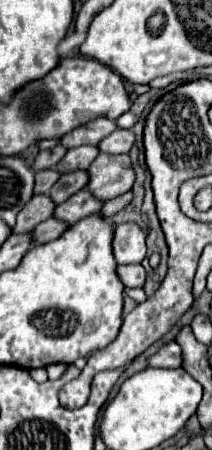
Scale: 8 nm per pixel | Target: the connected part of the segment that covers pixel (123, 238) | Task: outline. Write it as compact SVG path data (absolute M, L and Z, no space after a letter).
M120 223L114 227L112 251L116 263L142 263L146 257L146 235L136 223Z

